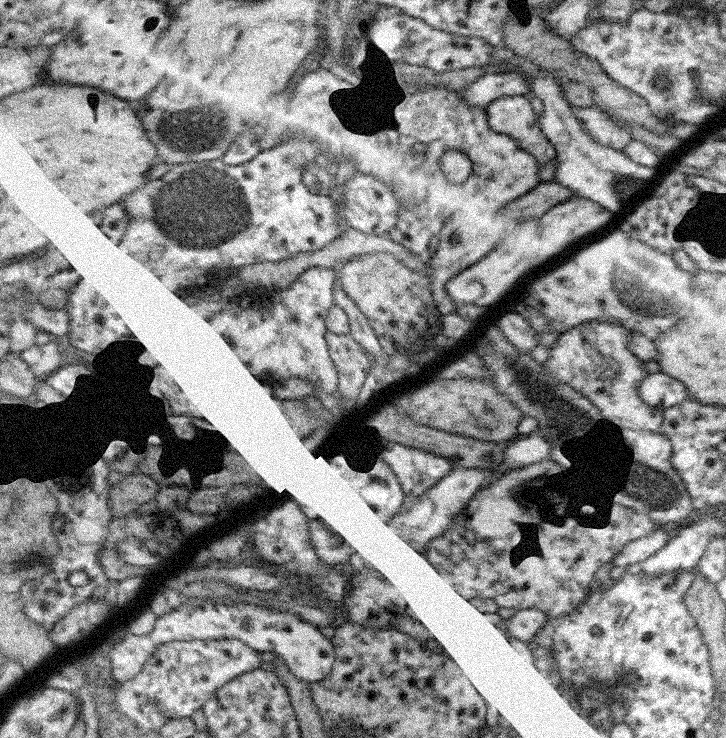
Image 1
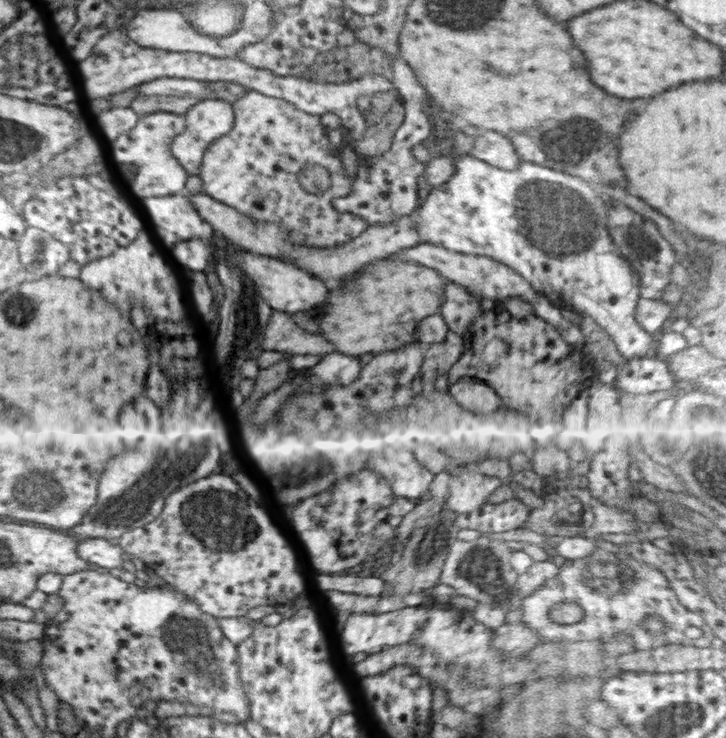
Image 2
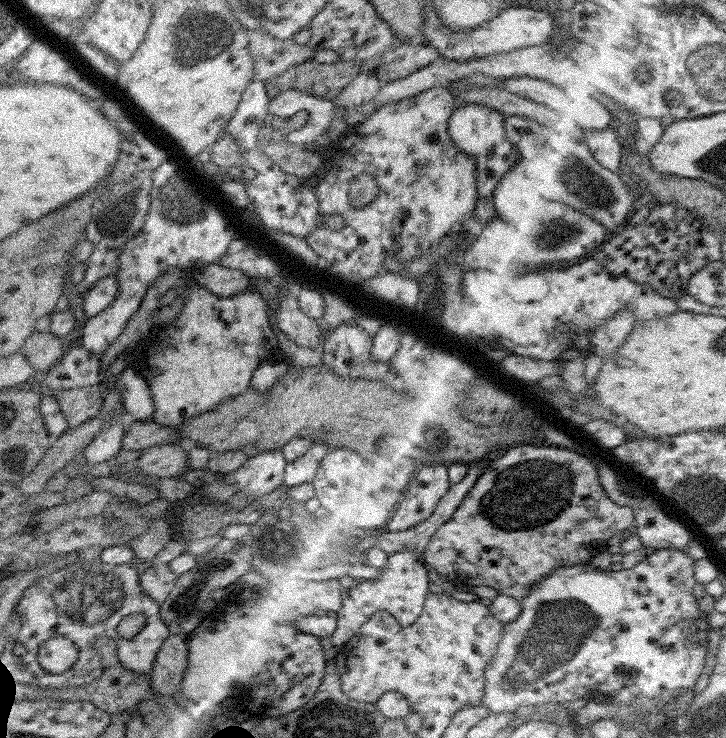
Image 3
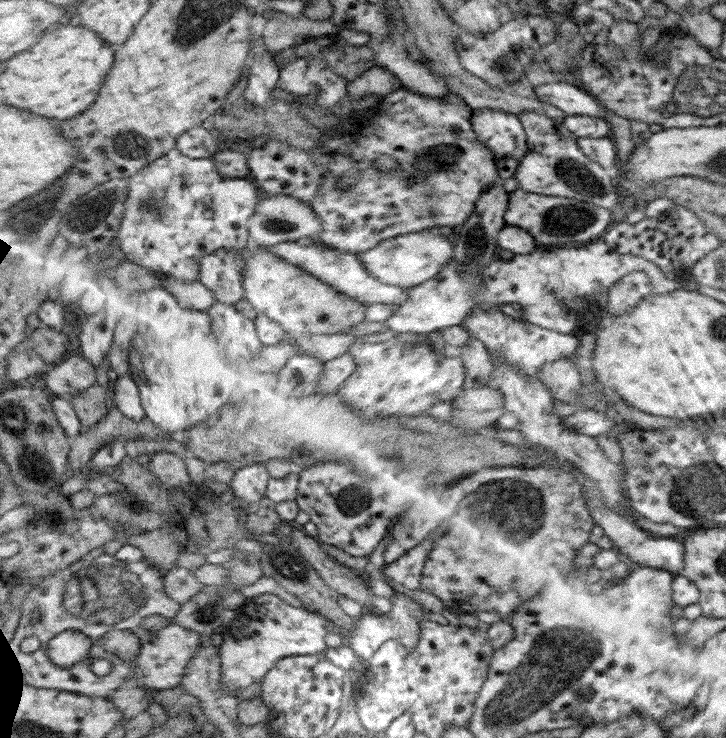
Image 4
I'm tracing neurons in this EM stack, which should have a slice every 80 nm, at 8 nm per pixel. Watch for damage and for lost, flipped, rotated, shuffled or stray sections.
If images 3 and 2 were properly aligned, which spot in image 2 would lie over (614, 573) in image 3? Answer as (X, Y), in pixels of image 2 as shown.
(138, 587)

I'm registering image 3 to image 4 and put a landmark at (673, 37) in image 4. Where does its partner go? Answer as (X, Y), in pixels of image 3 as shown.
(687, 18)

